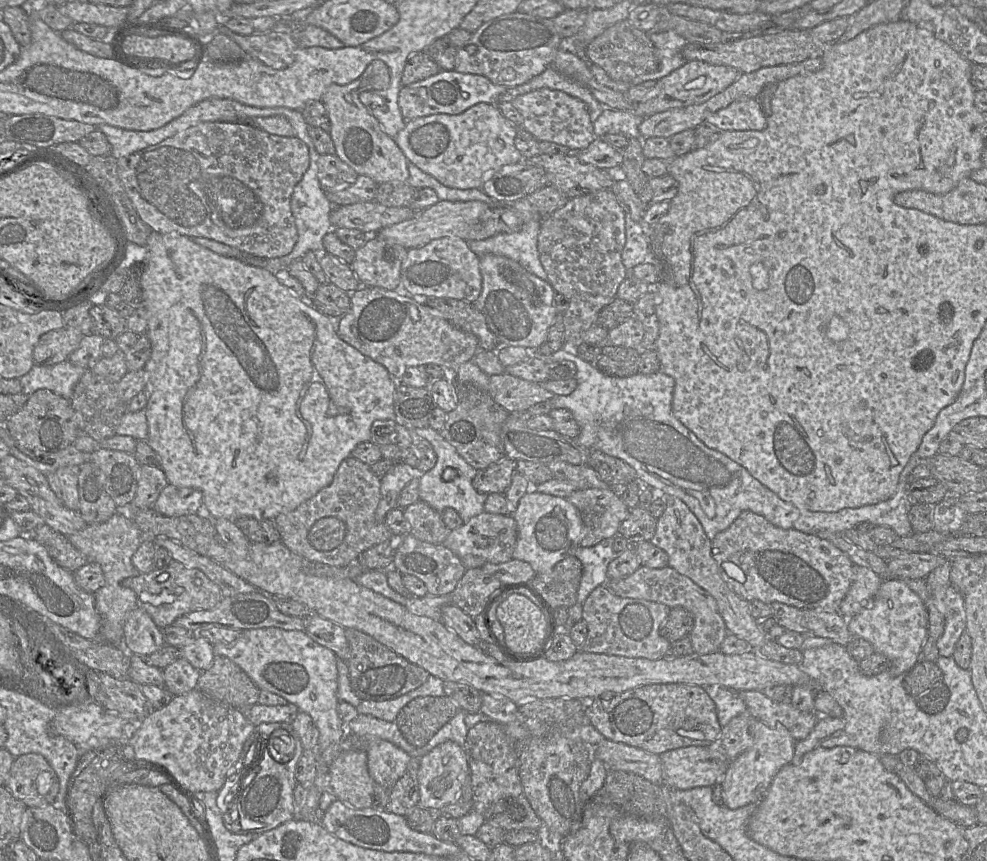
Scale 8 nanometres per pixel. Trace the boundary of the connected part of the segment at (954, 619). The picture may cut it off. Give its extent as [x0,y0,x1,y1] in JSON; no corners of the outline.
[932,585,966,657]

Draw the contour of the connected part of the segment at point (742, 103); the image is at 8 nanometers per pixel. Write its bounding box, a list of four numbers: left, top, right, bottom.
[706,98,767,130]

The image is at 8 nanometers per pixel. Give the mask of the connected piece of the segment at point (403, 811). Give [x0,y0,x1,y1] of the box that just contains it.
[385,758,419,817]

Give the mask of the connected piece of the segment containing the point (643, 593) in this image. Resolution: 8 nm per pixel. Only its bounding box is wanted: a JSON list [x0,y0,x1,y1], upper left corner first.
[606,565,729,654]

